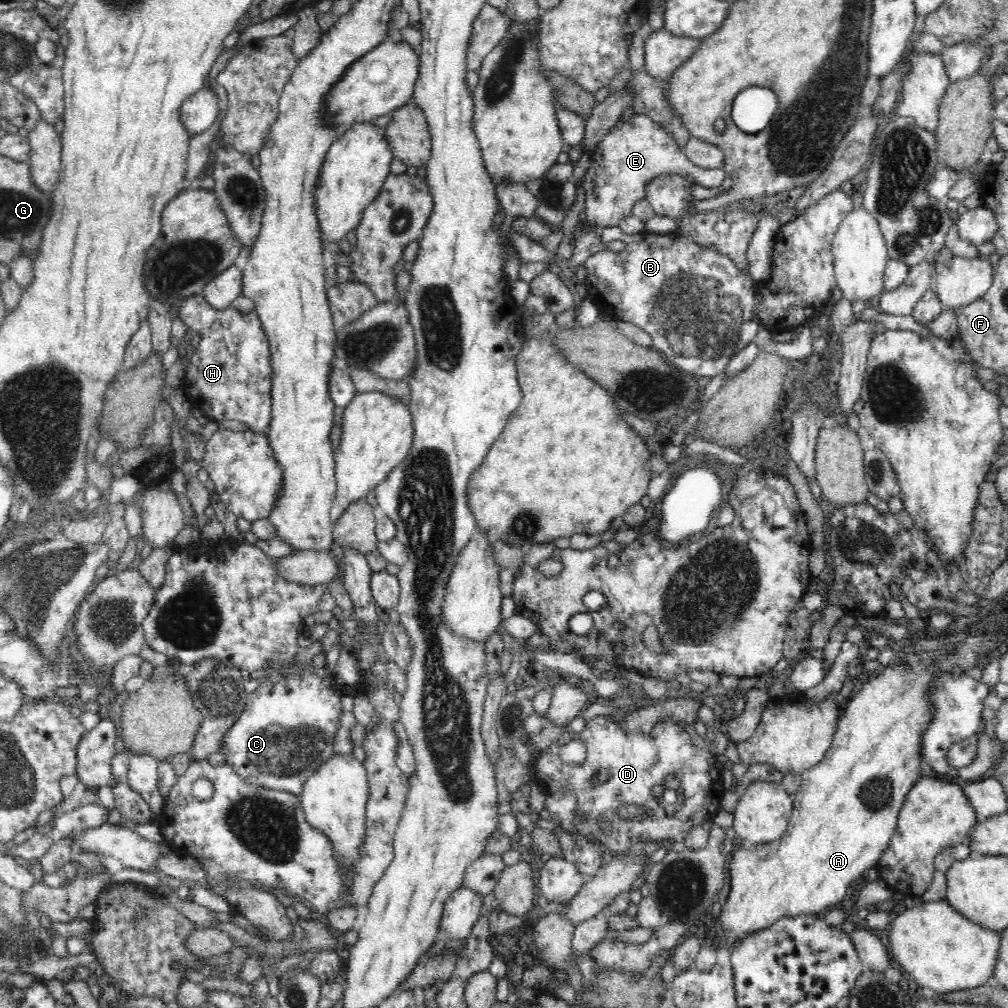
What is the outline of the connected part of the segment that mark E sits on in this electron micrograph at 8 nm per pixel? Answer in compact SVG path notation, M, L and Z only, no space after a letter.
M638 113L632 114L626 121L620 118L590 157L592 163L583 176L582 186L586 220L597 229L618 226L623 218L631 214L632 206L644 200L646 184L656 176L680 175L704 188L718 188L724 184L726 177L722 167L702 169L694 165L672 136L650 117Z

